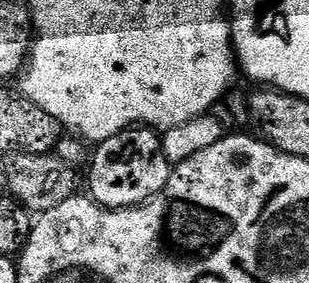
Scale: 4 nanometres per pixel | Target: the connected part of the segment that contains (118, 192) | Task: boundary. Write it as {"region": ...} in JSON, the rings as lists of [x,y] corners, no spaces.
{"region":[[[132,128],[122,130],[117,136],[98,143],[91,158],[91,175],[87,186],[91,201],[106,210],[128,210],[143,206],[151,198],[156,198],[167,188],[171,179],[172,163],[163,151],[163,139],[154,130]]]}

